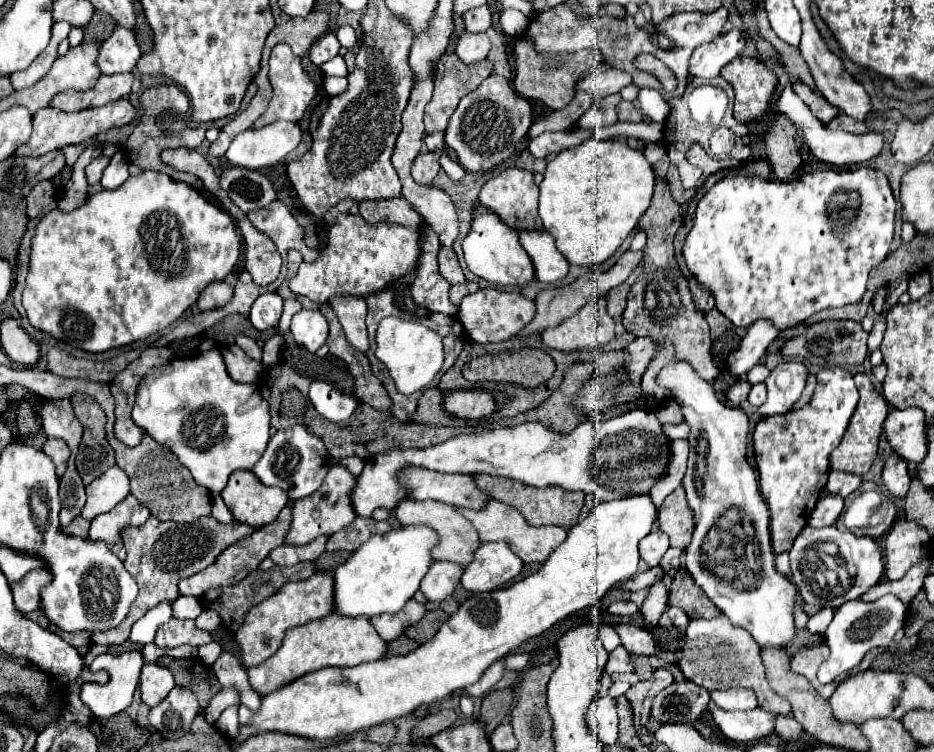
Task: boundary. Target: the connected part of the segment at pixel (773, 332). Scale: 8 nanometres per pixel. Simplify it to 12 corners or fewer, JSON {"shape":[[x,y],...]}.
{"shape":[[757,321],[727,357],[729,373],[741,379],[759,363],[779,331]]}

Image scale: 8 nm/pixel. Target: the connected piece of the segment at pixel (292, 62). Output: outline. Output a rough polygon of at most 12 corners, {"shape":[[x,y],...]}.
{"shape":[[289,45],[269,59],[273,99],[255,121],[299,121],[313,99],[323,99]]}

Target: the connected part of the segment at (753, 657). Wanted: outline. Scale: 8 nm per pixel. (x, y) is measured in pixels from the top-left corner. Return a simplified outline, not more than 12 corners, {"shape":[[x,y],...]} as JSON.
{"shape":[[693,619],[679,667],[707,691],[745,687],[765,711],[789,703],[765,679],[749,631]]}

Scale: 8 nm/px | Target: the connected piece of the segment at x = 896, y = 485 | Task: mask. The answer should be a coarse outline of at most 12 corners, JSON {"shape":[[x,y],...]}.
{"shape":[[891,453],[883,467],[883,485],[891,495],[909,489],[907,461]]}

